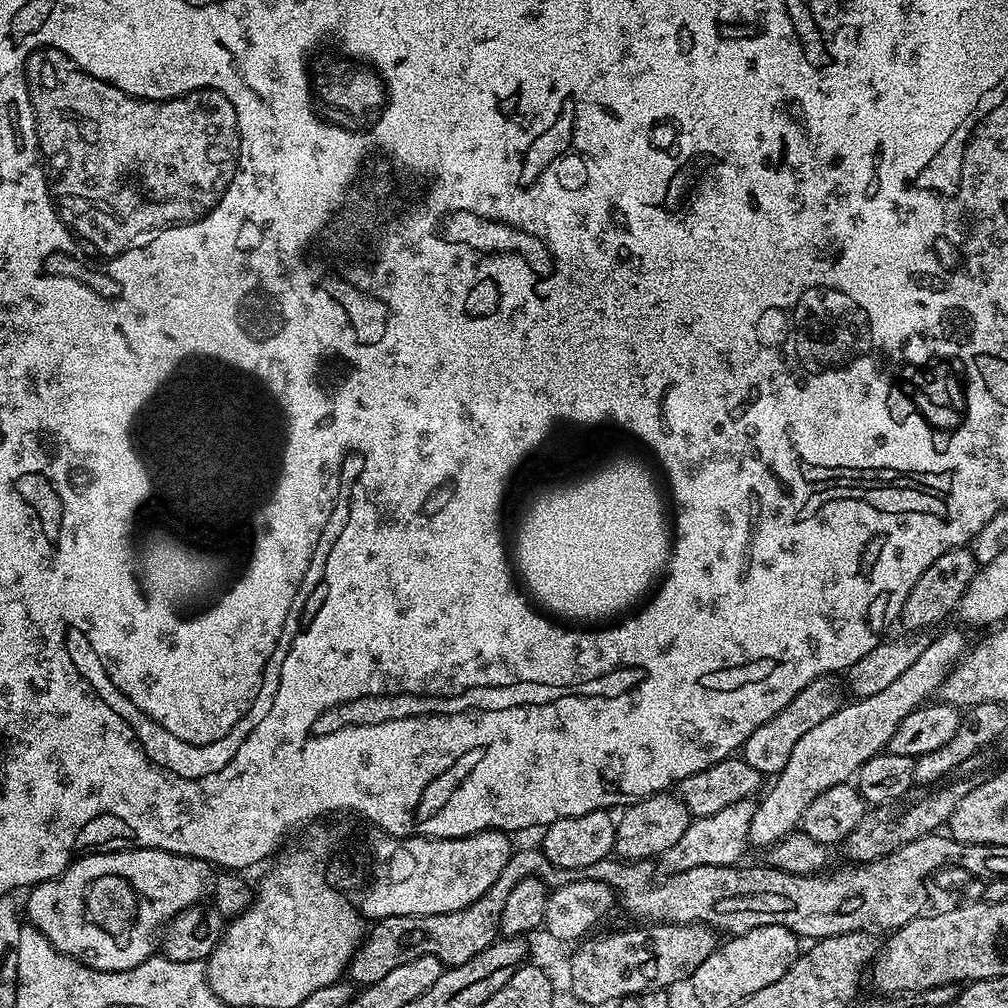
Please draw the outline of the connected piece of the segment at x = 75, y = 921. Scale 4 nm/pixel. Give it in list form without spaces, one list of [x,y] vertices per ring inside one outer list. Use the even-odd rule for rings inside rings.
[[[128,848],[124,852],[89,852],[73,859],[68,869],[57,876],[55,880],[47,880],[35,885],[27,893],[28,896],[28,918],[27,923],[38,929],[53,944],[62,955],[72,956],[79,963],[96,971],[126,971],[130,967],[138,966],[139,963],[150,959],[158,948],[158,930],[163,929],[168,921],[173,920],[179,912],[187,908],[199,905],[204,895],[210,892],[210,866],[205,860],[199,860],[193,856],[174,854],[157,848]]]

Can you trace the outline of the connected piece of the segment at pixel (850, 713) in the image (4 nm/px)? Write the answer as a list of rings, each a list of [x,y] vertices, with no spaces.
[[[956,628],[934,637],[932,641],[929,639],[914,666],[894,678],[886,690],[853,699],[853,704],[845,703],[837,712],[830,714],[826,722],[809,730],[794,746],[790,762],[786,762],[784,769],[773,779],[776,781],[772,789],[763,793],[764,801],[759,801],[750,824],[748,844],[767,850],[797,831],[806,814],[806,806],[810,806],[810,802],[814,802],[822,790],[849,783],[867,760],[885,751],[890,738],[894,738],[894,730],[902,726],[902,718],[906,718],[906,714],[915,708],[929,703],[939,693],[942,682],[951,674],[965,651],[964,636]]]

